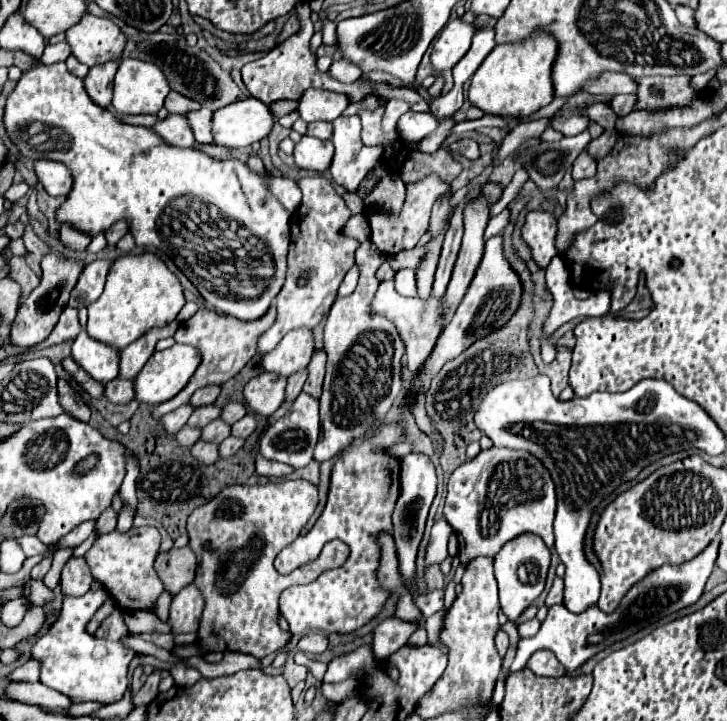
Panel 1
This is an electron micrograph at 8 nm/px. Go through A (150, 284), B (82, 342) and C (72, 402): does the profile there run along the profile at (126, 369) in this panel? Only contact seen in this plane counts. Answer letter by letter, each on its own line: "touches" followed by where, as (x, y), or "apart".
A: touches (145, 333)
B: touches (118, 363)
C: apart

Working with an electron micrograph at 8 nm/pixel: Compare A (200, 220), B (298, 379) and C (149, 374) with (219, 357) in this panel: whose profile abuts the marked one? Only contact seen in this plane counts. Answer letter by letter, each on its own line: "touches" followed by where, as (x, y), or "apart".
A: touches (238, 317)
B: apart
C: touches (190, 377)

